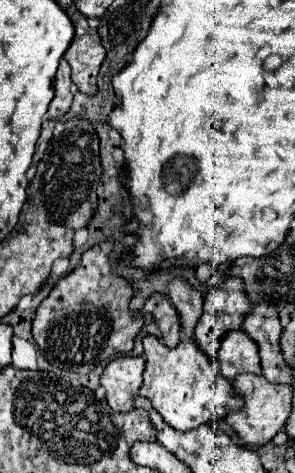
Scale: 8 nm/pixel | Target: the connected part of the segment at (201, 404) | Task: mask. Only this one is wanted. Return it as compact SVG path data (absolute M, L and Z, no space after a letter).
M149 334L143 338L143 348L147 368L143 374L141 396L147 396L153 402L153 408L169 426L177 430L193 430L205 422L221 420L231 410L243 408L243 396L231 392L231 380L217 372L211 358L195 340L181 340L179 346L167 348L163 340Z

